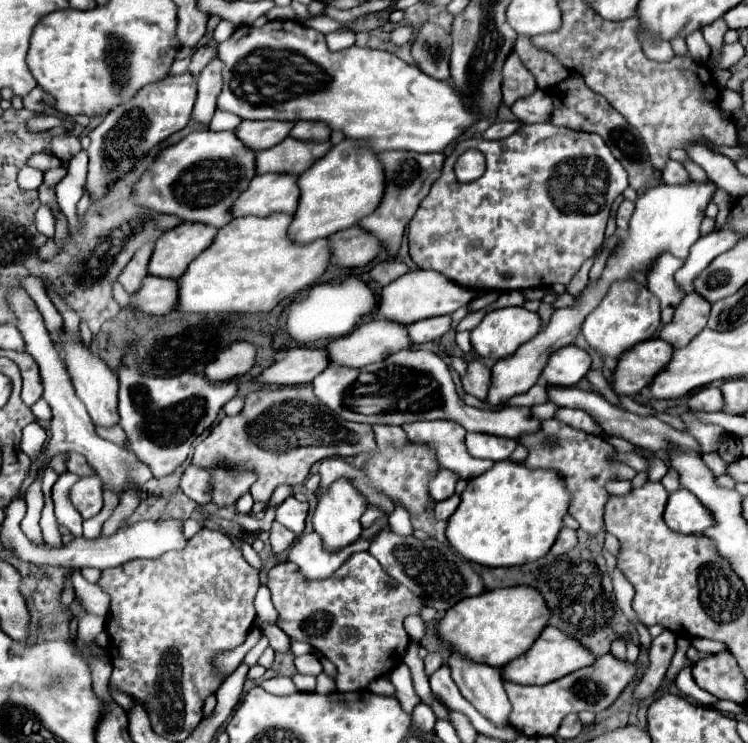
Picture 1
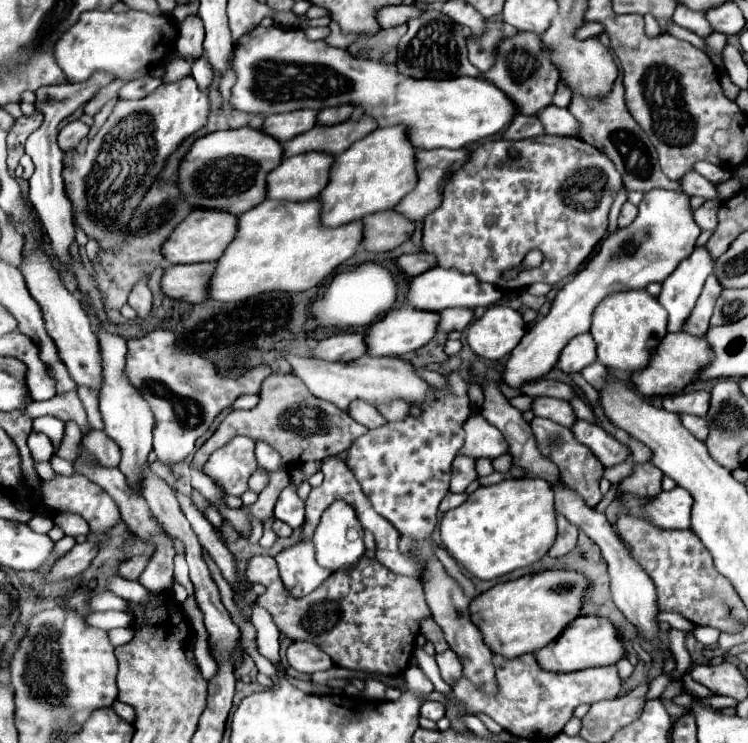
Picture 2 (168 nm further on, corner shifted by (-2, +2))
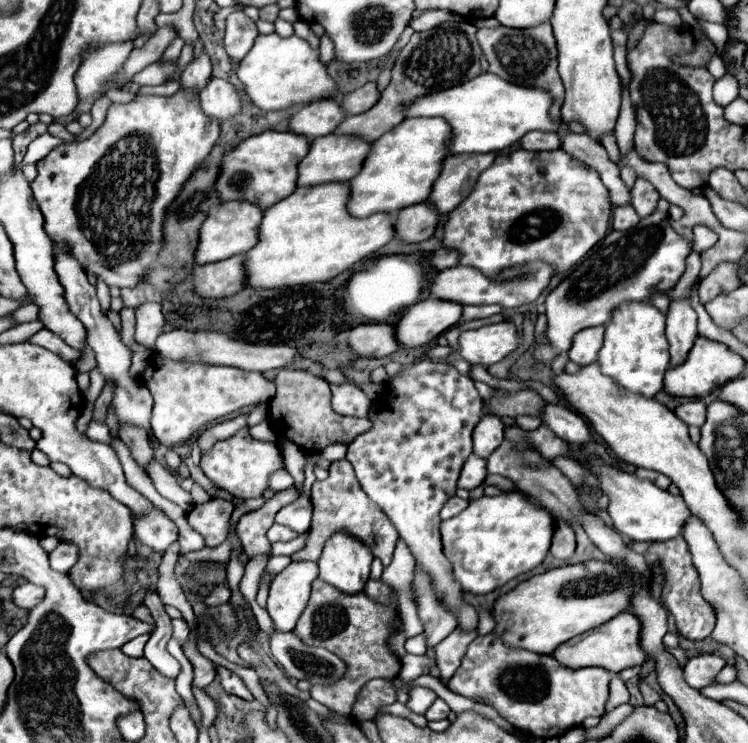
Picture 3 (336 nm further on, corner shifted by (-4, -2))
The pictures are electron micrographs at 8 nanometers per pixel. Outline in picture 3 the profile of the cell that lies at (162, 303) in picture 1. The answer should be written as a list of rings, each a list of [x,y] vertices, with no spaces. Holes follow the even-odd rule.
[[[244,254],[192,268],[194,292],[202,298],[226,298],[244,288]]]

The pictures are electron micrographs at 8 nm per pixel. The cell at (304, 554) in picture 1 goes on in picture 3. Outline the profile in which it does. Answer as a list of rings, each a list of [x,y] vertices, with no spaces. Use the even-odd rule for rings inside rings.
[[[290,562],[270,584],[268,614],[276,630],[290,632],[308,604],[312,582],[318,578],[316,562]]]

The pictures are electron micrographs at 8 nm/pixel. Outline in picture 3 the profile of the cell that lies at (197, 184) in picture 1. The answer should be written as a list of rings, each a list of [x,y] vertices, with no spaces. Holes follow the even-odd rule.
[[[262,132],[238,142],[222,158],[220,176],[216,178],[216,194],[220,202],[254,202],[260,210],[270,208],[296,188],[296,164],[308,154],[310,140],[292,132]]]

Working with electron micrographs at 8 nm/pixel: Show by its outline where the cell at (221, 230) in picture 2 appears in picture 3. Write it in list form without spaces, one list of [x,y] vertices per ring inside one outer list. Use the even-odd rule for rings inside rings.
[[[230,202],[230,204],[214,206],[200,226],[194,262],[210,264],[210,262],[220,262],[224,258],[230,258],[234,254],[244,254],[248,248],[252,248],[252,244],[256,244],[256,232],[260,220],[262,220],[262,210],[256,208],[254,204]]]

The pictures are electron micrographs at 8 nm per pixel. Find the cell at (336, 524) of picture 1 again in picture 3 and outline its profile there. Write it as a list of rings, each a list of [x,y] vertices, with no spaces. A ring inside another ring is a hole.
[[[338,530],[326,540],[318,560],[320,578],[346,594],[360,592],[364,588],[370,576],[370,564],[370,546],[362,544],[362,540],[346,530]]]

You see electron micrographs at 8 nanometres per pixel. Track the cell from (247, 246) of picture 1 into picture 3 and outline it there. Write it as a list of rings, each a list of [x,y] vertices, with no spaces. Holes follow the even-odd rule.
[[[324,184],[324,188],[296,188],[288,198],[276,202],[268,210],[264,210],[264,216],[262,216],[262,222],[258,228],[260,230],[258,242],[254,248],[250,248],[244,254],[244,284],[246,284],[246,288],[286,288],[286,286],[308,286],[308,284],[316,284],[316,282],[328,282],[334,276],[338,276],[340,272],[348,270],[358,260],[374,254],[376,250],[380,250],[394,238],[392,236],[392,214],[372,214],[368,218],[352,218],[352,216],[348,216],[346,208],[344,208],[346,202],[348,202],[348,184]]]

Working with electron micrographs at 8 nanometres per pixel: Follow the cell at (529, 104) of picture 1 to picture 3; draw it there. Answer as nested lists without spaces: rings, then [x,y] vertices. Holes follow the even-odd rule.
[[[568,132],[562,140],[562,150],[570,152],[574,158],[582,160],[586,166],[600,174],[604,186],[610,190],[614,206],[630,204],[630,190],[620,180],[620,168],[608,158],[604,146],[598,140],[594,140],[588,134]]]

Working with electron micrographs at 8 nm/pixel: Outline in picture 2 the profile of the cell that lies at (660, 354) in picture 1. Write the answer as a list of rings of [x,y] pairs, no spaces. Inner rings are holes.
[[[676,332],[666,334],[664,340],[658,344],[650,364],[632,374],[632,382],[636,384],[638,392],[644,396],[668,396],[682,392],[688,384],[696,382],[694,372],[702,368],[702,364],[708,364],[710,358],[714,358],[714,352],[710,352],[710,344],[706,344],[704,336],[690,336],[688,332]]]

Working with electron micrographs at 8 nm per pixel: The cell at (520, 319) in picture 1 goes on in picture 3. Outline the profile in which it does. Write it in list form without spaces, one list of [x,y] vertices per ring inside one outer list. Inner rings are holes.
[[[502,320],[476,330],[464,330],[458,342],[460,354],[466,362],[488,368],[518,348],[518,332],[514,322]]]

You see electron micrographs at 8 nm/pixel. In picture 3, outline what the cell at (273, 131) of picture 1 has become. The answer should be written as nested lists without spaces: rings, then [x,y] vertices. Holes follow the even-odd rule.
[[[320,100],[316,104],[302,106],[288,122],[288,130],[300,136],[306,136],[310,140],[320,138],[324,134],[330,134],[336,124],[344,120],[344,114],[340,112],[338,100]]]

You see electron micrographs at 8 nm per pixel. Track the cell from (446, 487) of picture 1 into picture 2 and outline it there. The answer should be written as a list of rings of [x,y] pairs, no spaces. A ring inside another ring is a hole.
[[[456,456],[452,464],[452,482],[450,482],[450,492],[464,492],[466,486],[476,480],[476,458],[472,456]]]

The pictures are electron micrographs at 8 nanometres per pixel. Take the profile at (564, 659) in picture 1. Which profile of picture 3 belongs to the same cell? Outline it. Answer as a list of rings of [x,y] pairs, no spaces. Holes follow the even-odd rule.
[[[622,612],[622,614],[614,616],[612,620],[588,630],[588,634],[576,636],[576,638],[568,640],[566,644],[558,646],[552,656],[566,668],[600,666],[610,672],[622,672],[624,668],[646,662],[646,654],[642,652],[638,640],[640,640],[640,622],[636,622],[636,616],[632,616],[630,612]]]

